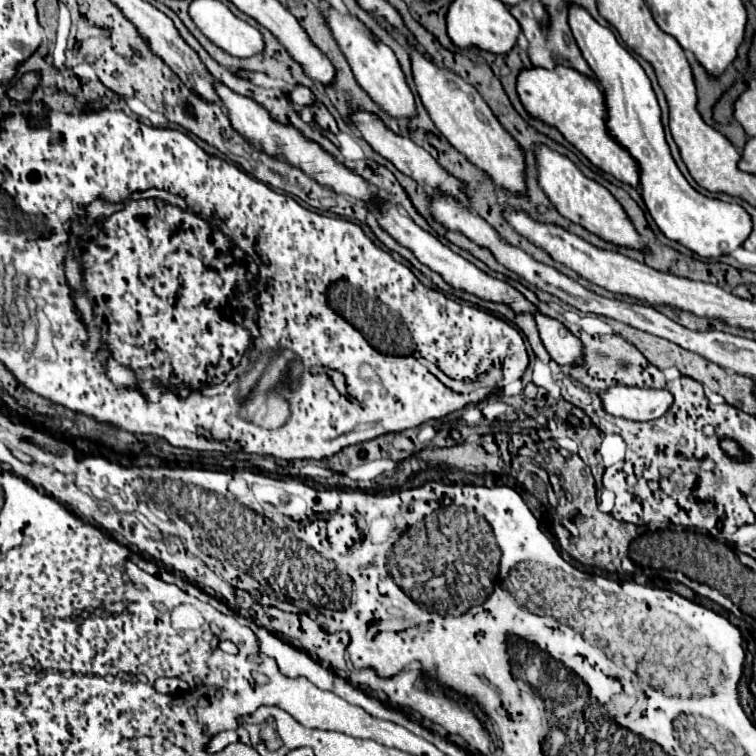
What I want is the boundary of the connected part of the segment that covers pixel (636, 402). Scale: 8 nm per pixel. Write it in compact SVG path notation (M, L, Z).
M610 387L600 393L604 409L610 415L632 419L632 421L650 421L662 417L672 405L672 395L660 389L640 389L640 387Z

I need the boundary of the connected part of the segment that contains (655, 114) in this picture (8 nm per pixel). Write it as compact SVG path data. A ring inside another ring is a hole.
M578 5L570 7L570 27L584 59L592 67L596 81L606 93L608 131L622 147L632 153L640 165L642 197L660 231L668 239L682 243L700 257L730 255L752 233L752 217L748 211L738 203L706 197L684 179L664 139L660 107L652 85L640 63L616 41L614 33L608 27L596 23L590 13Z

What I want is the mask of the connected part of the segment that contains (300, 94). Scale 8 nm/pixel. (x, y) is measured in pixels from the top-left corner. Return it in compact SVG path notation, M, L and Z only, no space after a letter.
M294 85L294 89L288 91L288 101L292 101L298 107L302 107L302 105L310 105L314 101L314 97L312 97L312 93L310 93L308 87Z

